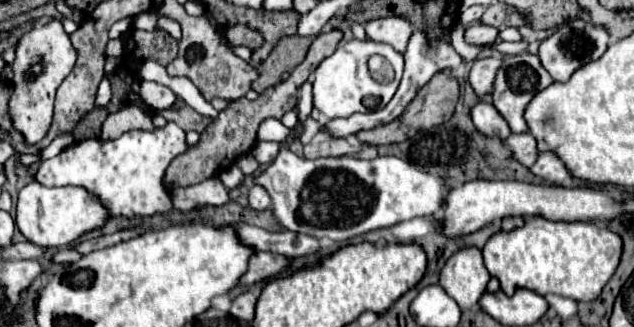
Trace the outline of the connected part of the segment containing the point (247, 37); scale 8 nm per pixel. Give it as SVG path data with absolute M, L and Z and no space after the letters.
M234 25L234 27L230 27L230 29L226 31L226 37L228 37L228 41L230 41L232 45L244 45L244 47L248 47L250 51L256 51L256 49L262 47L262 43L264 43L262 35L260 35L258 31L254 31L254 29L246 27L246 25Z

